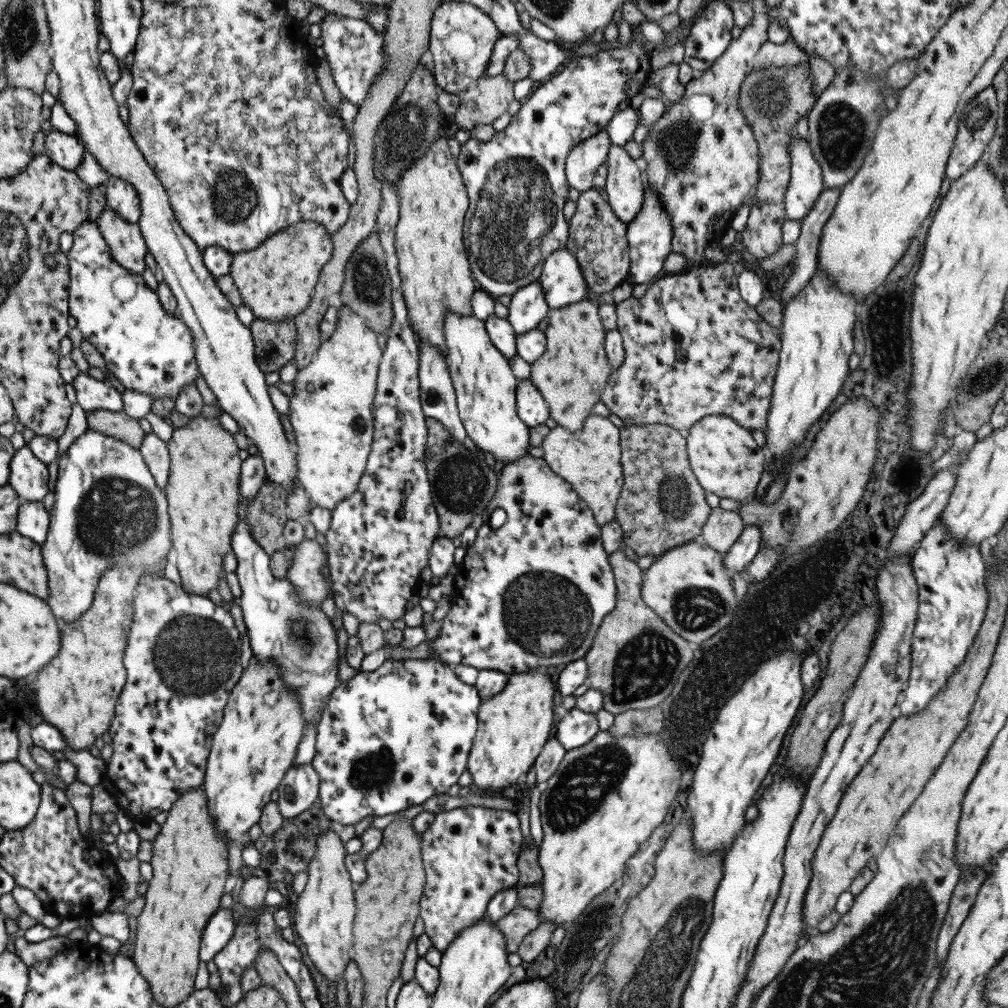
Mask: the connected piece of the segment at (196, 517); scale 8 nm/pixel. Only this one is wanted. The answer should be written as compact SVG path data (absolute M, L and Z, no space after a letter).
M199 414L192 417L187 425L175 427L172 439L167 442L170 464L164 491L171 522L171 540L183 590L194 596L208 597L212 590L218 588L219 580L224 576L224 556L232 551L232 534L236 532L240 520L239 480L243 460L238 457L239 449L232 435L220 424L218 418Z

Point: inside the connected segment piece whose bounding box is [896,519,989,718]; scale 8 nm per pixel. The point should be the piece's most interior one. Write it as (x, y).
(952, 594)

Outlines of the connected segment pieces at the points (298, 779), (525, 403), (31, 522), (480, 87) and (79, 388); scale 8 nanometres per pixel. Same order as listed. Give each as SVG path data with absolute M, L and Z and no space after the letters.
M312 763L292 765L281 780L277 788L280 798L277 804L284 819L289 819L312 807L319 800L319 774L314 770Z
M529 378L517 381L516 412L520 420L530 427L545 424L551 417L545 398Z
M23 501L18 511L17 532L41 545L48 536L50 517L42 501Z
M504 74L481 77L460 95L458 111L454 114L460 129L471 131L476 126L493 125L503 116L514 100L513 83Z
M81 372L72 384L76 391L77 403L86 413L90 411L120 412L123 410L122 394L116 388L106 386L104 381Z

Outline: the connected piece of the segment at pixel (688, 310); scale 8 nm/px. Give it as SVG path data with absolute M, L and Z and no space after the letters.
M729 259L720 264L694 265L683 272L668 274L650 285L644 296L627 298L617 303L616 308L617 327L623 338L625 359L618 369L613 369L611 372L610 378L607 380L606 386L602 391L601 401L618 418L621 418L626 425L665 424L685 433L695 422L698 422L704 416L722 415L729 416L742 426L742 428L746 428L751 432L754 430L765 430L779 363L781 338L776 335L775 329L771 325L768 325L757 313L755 307L750 306L741 297L737 277L734 275L734 260Z

